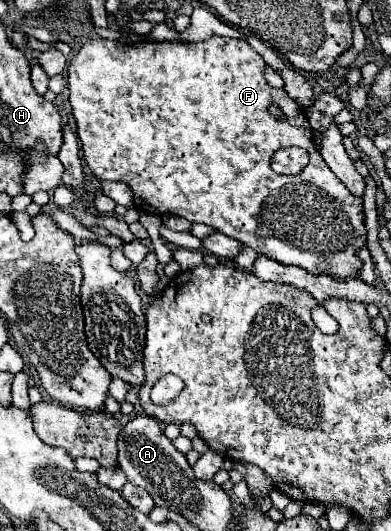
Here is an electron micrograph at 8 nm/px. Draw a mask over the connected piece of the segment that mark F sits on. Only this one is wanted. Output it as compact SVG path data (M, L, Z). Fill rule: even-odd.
M212 36L204 42L138 42L138 44L118 44L114 40L104 40L96 38L86 42L78 54L70 60L68 66L68 88L70 88L70 104L72 104L72 114L76 118L78 126L78 136L84 144L84 160L88 168L96 174L98 180L122 180L126 182L132 192L134 192L134 206L140 212L148 214L176 214L186 218L188 222L202 222L212 226L214 230L254 248L260 254L266 254L272 260L278 260L280 264L294 264L304 268L310 274L328 274L334 280L346 280L350 276L356 278L356 274L362 268L362 260L358 258L358 250L366 246L366 218L362 212L362 200L344 186L334 174L330 174L330 168L326 162L322 162L322 156L318 154L312 136L314 130L310 128L310 122L306 118L306 110L288 96L286 90L282 88L272 88L262 74L262 56L250 48L248 42L238 40L238 38L224 38L224 36ZM270 106L278 106L282 112L282 118L276 118L270 114ZM288 146L300 146L306 148L310 154L310 162L306 168L296 174L296 176L282 176L272 172L270 168L270 158L276 150L288 148ZM254 216L256 230L248 232L248 220Z

